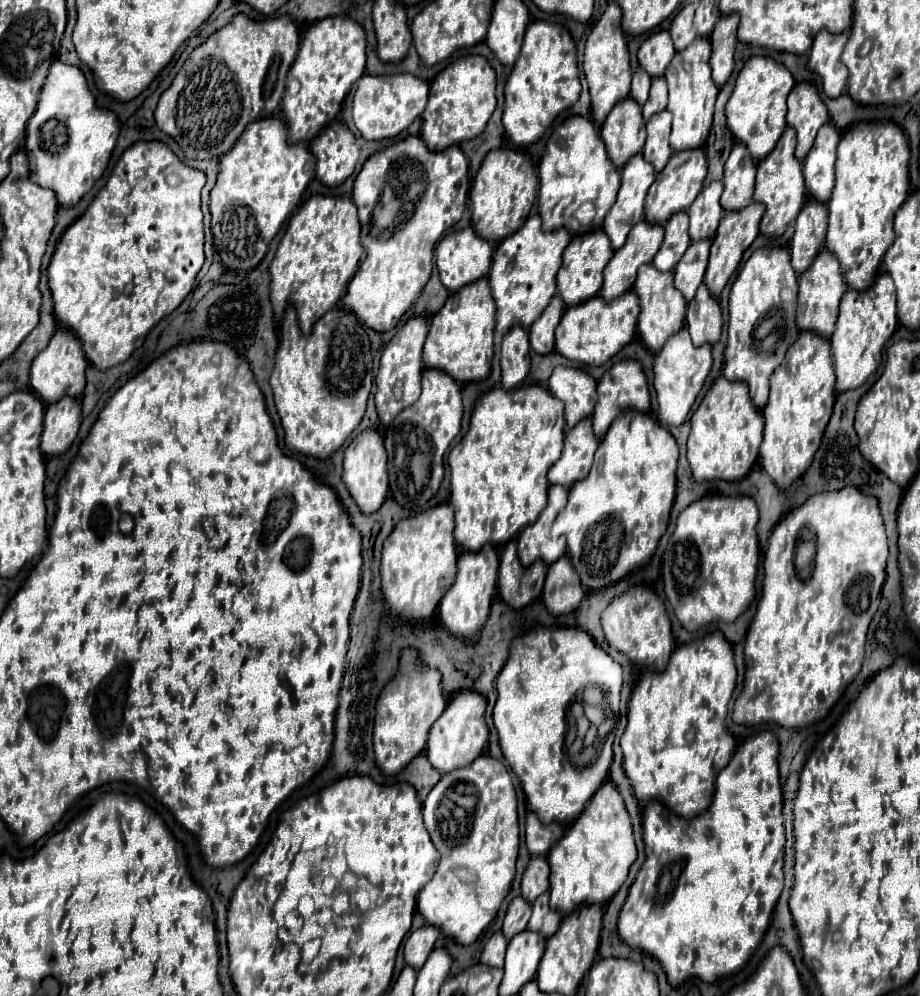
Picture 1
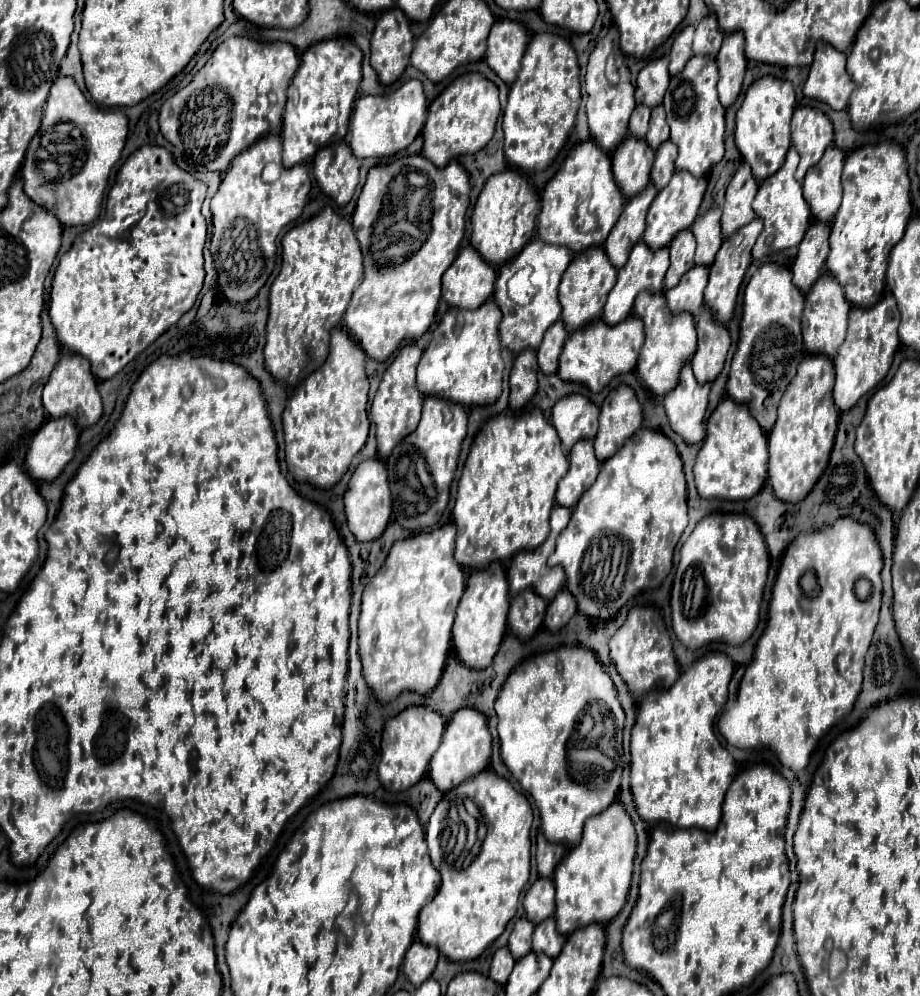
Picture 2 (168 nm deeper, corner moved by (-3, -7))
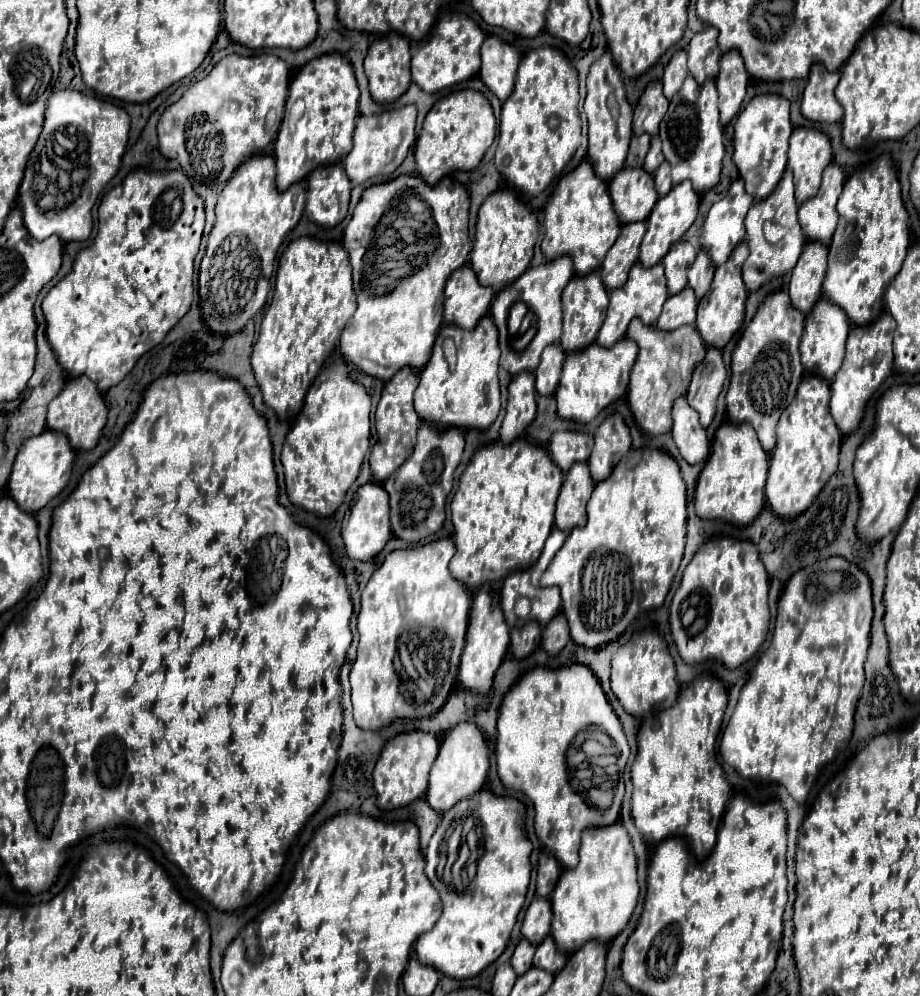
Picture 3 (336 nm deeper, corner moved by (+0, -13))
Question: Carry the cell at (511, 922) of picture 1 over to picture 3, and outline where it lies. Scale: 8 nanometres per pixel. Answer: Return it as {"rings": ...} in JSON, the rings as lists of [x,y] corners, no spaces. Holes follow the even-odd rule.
{"rings":[[[522,939],[512,955],[512,967],[518,975],[524,975],[530,967],[532,967],[532,957],[534,957],[534,945],[528,943],[526,939]]]}

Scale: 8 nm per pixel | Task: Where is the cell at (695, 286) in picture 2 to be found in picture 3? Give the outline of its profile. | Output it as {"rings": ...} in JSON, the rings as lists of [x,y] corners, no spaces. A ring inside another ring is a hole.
{"rings":[[[686,287],[682,293],[672,295],[664,303],[664,311],[656,323],[658,331],[674,331],[682,325],[690,325],[696,321],[696,295],[690,287]]]}

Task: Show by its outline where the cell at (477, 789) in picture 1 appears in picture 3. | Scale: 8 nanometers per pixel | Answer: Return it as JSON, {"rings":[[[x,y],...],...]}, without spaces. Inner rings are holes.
{"rings":[[[482,789],[478,793],[474,793],[472,797],[460,801],[456,807],[452,807],[448,813],[442,815],[442,823],[436,829],[436,833],[430,839],[430,845],[426,849],[426,875],[432,881],[432,885],[440,891],[440,899],[442,899],[442,915],[438,919],[438,923],[434,925],[434,929],[430,929],[428,933],[420,935],[420,939],[416,941],[416,955],[418,961],[422,965],[430,965],[436,967],[436,971],[440,971],[446,977],[452,979],[470,979],[480,975],[492,961],[496,961],[504,949],[506,943],[510,939],[510,931],[518,919],[518,913],[526,901],[526,893],[528,893],[528,883],[530,883],[530,873],[532,873],[532,865],[530,865],[530,851],[532,845],[526,839],[520,821],[524,819],[524,807],[512,799],[512,797],[496,797],[494,793]],[[462,817],[472,817],[478,823],[478,829],[482,829],[482,839],[480,839],[480,851],[482,857],[478,857],[478,867],[476,867],[476,877],[460,891],[460,889],[450,889],[442,875],[438,873],[438,865],[440,865],[440,845],[444,841],[446,831],[450,829],[450,825],[454,821],[460,821]]]}

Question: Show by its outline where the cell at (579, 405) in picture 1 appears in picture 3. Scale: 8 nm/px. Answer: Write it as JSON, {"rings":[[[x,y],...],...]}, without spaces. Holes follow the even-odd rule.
{"rings":[[[558,431],[550,439],[550,457],[560,467],[562,473],[568,473],[574,463],[588,459],[592,445],[594,439],[590,435],[574,431]]]}

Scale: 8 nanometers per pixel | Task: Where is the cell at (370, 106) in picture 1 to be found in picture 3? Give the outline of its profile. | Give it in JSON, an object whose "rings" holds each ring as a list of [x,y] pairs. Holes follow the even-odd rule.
{"rings":[[[406,105],[398,111],[386,111],[372,117],[358,117],[358,123],[354,129],[354,147],[342,159],[344,171],[352,181],[352,185],[360,185],[376,175],[392,175],[402,165],[410,147],[416,141],[414,123],[416,123],[414,105]]]}

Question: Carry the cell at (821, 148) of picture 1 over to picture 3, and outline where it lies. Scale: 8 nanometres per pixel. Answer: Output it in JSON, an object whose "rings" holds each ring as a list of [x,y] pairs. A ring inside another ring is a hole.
{"rings":[[[836,163],[828,165],[828,171],[824,171],[824,183],[820,185],[820,191],[812,199],[808,199],[808,203],[802,203],[798,209],[798,219],[808,241],[820,241],[824,245],[830,245],[838,223],[836,203],[842,193],[842,187],[842,167],[838,167]]]}

